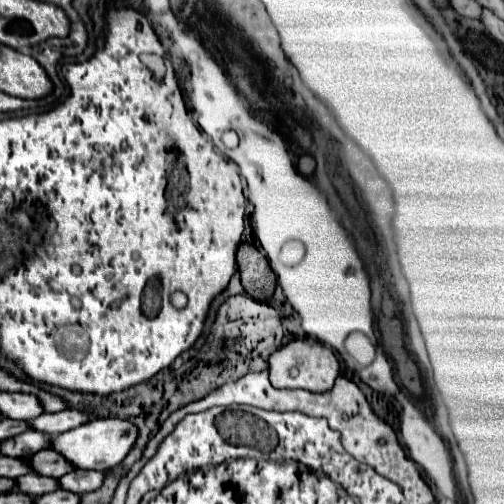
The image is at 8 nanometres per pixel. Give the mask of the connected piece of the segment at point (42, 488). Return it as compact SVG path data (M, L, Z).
M30 473L30 475L20 477L16 481L18 481L18 491L30 493L32 497L40 497L40 495L46 495L46 493L52 493L52 491L60 489L58 479L42 477L42 475L36 475L36 473Z

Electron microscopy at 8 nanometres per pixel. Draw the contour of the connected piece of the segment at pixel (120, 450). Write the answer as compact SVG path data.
M96 419L92 423L80 425L72 431L60 433L52 439L52 447L58 449L76 469L96 469L96 471L108 471L124 461L124 457L130 453L138 439L138 427L124 419Z

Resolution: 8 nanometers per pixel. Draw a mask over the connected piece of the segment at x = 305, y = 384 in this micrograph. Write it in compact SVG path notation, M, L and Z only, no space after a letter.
M290 341L270 355L270 381L276 389L306 389L312 393L326 393L340 377L340 363L336 353L322 343Z

